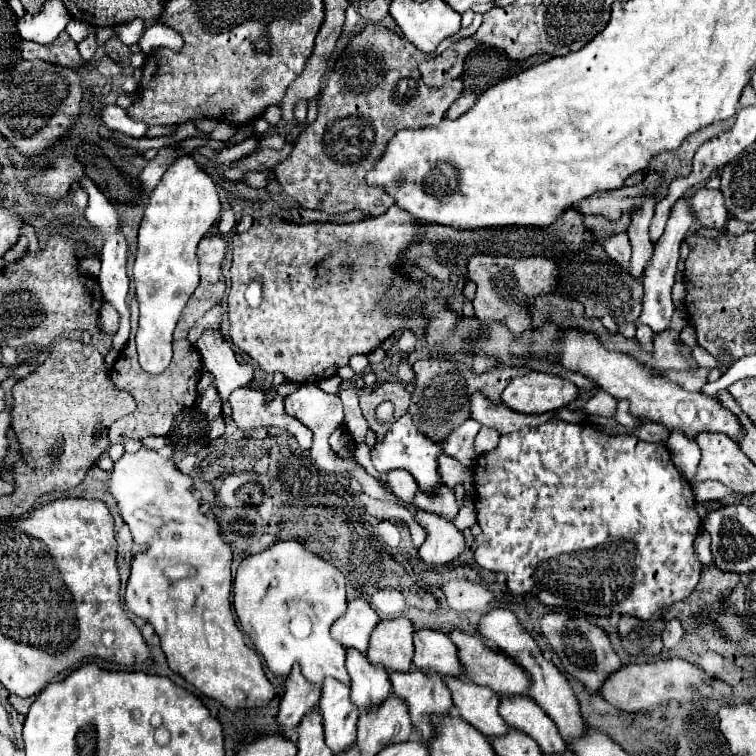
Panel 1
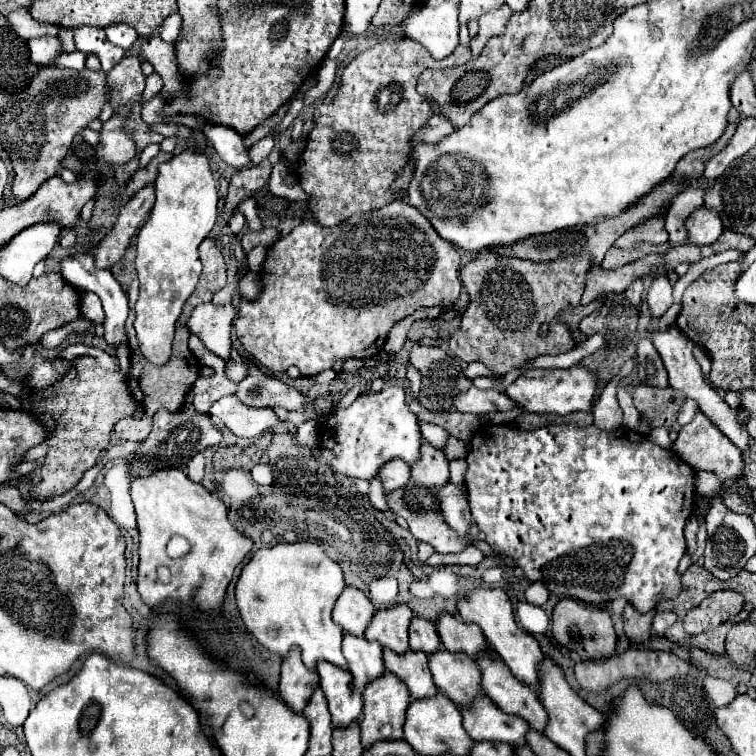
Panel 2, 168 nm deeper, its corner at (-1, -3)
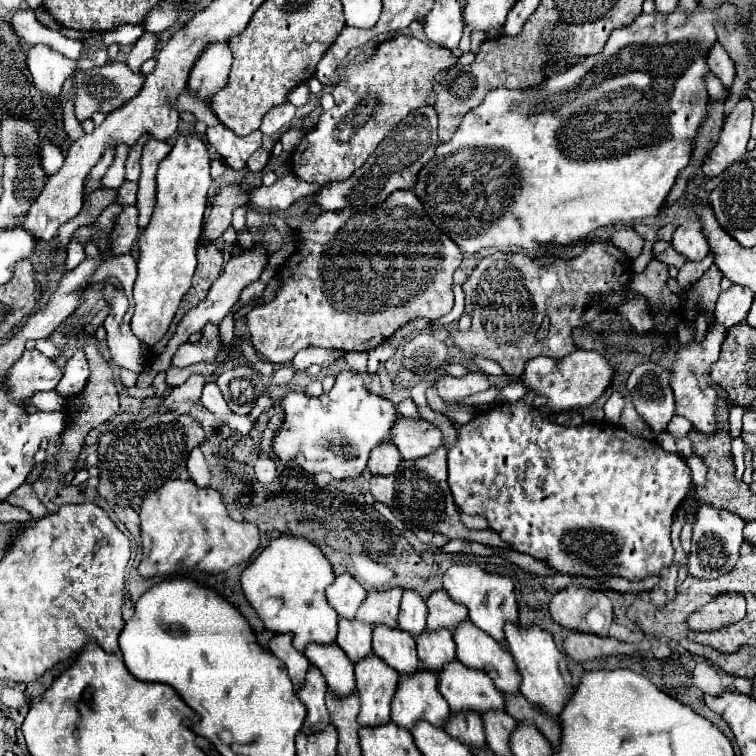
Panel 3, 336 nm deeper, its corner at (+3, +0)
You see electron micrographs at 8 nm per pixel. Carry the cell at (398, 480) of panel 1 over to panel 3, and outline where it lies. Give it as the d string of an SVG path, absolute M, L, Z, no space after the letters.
M383 442L377 444L377 448L373 448L371 456L369 456L369 472L371 474L381 474L381 476L389 476L397 470L401 462L401 454L397 452L397 448L393 448L393 442Z

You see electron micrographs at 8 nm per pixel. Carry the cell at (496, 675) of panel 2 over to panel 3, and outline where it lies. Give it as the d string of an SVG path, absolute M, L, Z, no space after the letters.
M465 620L455 626L453 640L455 640L457 660L461 660L469 668L485 670L495 680L497 690L501 690L503 694L517 694L517 672L513 668L513 656L509 656L509 650L501 642L493 640L487 632L481 632L471 620Z

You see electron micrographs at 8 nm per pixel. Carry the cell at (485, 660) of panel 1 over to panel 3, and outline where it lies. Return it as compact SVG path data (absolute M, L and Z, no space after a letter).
M437 590L427 598L427 630L437 630L437 628L449 628L453 630L455 624L467 620L465 606L455 602L451 596L447 596L445 590Z

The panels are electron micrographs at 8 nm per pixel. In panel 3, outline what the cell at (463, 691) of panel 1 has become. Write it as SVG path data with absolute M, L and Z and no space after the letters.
M447 628L439 630L425 630L417 638L417 654L419 660L423 662L423 668L431 672L439 672L445 662L455 660L455 644L453 644L453 634Z

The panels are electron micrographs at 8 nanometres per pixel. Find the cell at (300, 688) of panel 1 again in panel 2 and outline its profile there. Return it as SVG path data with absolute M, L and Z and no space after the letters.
M293 647L293 651L289 651L289 655L283 659L281 667L281 681L279 681L281 699L291 711L301 713L317 687L319 687L319 675L303 665L301 649Z

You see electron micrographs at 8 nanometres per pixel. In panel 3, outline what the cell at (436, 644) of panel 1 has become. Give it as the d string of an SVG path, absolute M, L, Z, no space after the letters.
M403 590L401 610L399 610L399 628L417 636L419 632L425 630L425 620L427 620L425 600L413 590Z

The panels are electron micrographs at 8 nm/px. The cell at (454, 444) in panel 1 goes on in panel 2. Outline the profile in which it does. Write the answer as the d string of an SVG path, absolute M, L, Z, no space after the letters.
M421 423L421 435L425 441L429 441L433 447L437 449L445 449L451 433L445 431L443 427L439 425L431 425L431 423Z

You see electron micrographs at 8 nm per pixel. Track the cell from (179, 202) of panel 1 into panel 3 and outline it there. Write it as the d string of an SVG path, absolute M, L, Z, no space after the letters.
M179 134L173 150L165 156L157 170L157 204L149 226L139 238L139 276L133 286L135 312L131 318L133 334L153 348L167 332L179 302L191 288L197 266L197 246L203 230L203 212L207 206L207 190L211 154L203 138L197 134Z

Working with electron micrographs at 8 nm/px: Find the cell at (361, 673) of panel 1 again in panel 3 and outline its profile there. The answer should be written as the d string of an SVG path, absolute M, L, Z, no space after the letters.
M339 618L339 634L335 642L345 650L351 662L371 654L371 628L371 624L361 620Z

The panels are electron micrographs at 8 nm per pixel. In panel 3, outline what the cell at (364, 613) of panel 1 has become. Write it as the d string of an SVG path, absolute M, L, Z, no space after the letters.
M339 574L335 576L335 582L327 588L327 600L337 610L339 616L353 620L357 608L365 600L367 592L365 588L351 576L351 574Z

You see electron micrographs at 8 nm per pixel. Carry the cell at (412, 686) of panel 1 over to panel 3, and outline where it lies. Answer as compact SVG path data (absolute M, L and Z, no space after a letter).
M385 624L373 626L373 654L383 658L401 676L419 670L419 658L415 650L415 638L399 628L389 628Z

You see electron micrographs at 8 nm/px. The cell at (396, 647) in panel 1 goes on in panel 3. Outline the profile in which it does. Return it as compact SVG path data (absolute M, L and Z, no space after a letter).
M389 588L381 592L373 590L367 594L363 604L359 606L355 618L365 620L369 624L385 624L385 626L395 628L399 602L401 602L401 588Z

